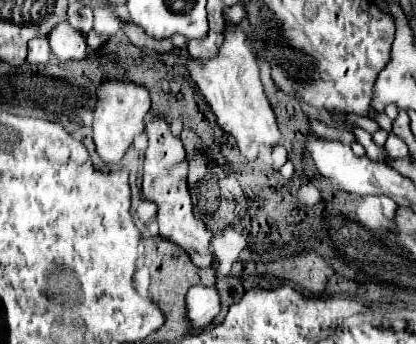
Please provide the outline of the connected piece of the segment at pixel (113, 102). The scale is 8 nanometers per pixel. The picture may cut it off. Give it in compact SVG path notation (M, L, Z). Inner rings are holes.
M106 79L96 87L96 99L98 99L96 109L94 109L94 143L96 143L96 151L104 161L118 163L122 159L122 155L126 153L126 149L130 147L132 139L144 131L144 117L150 111L148 89L142 87L142 85L136 85L132 81L126 81L126 79Z

